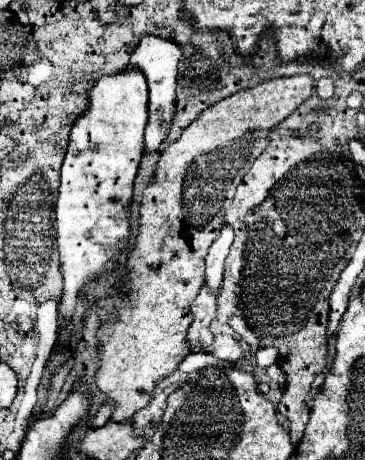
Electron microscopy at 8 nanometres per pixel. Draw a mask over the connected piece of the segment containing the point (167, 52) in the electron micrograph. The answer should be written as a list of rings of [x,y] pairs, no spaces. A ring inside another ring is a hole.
[[[143,36],[137,50],[131,54],[131,68],[143,70],[149,86],[149,122],[145,128],[145,146],[147,150],[157,150],[167,140],[173,116],[175,116],[175,88],[177,88],[177,64],[181,58],[181,46],[171,40]]]

